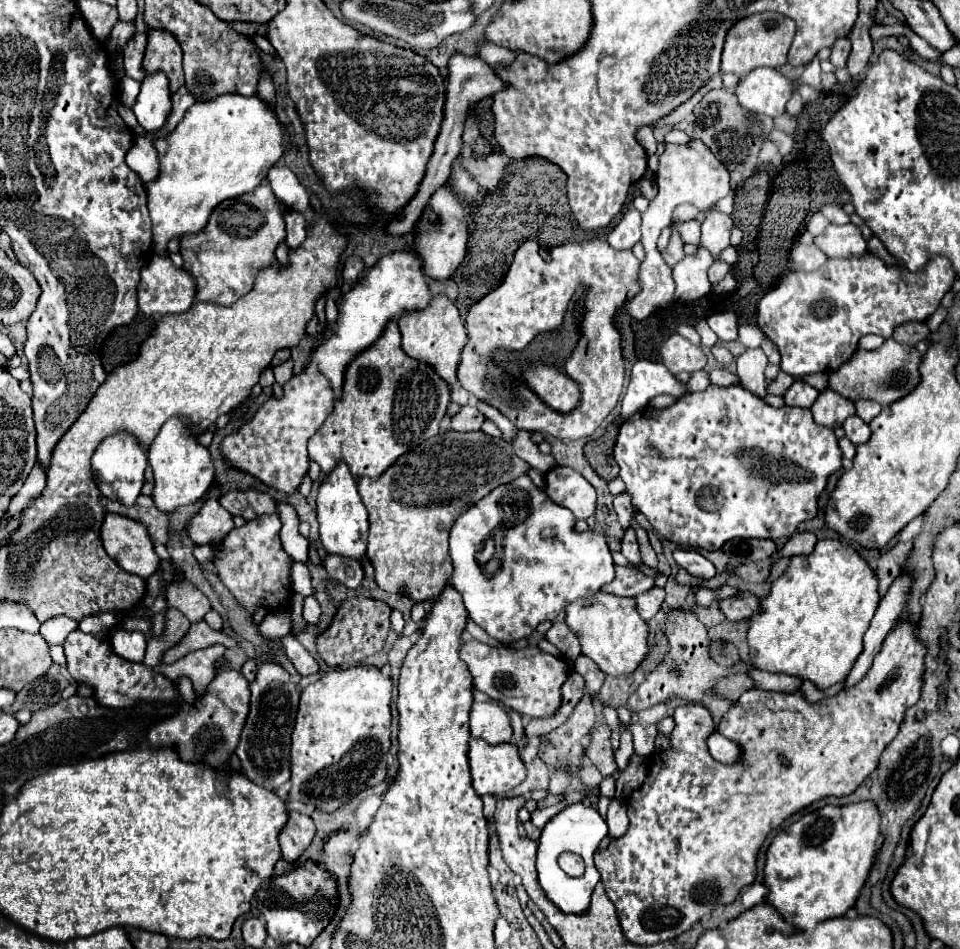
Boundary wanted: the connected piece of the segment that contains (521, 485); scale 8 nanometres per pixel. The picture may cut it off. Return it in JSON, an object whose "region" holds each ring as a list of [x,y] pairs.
{"region":[[[527,474],[495,488],[455,520],[449,534],[449,554],[455,568],[451,582],[463,596],[471,620],[499,642],[527,638],[539,622],[555,620],[575,598],[599,592],[615,576],[605,536],[593,530],[577,532],[575,516],[567,508],[555,506]]]}

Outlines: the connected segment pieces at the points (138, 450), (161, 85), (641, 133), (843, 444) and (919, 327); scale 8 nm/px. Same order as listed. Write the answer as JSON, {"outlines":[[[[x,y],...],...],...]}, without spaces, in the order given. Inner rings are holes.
{"outlines":[[[[119,430],[113,436],[105,438],[93,458],[91,458],[91,470],[93,470],[93,480],[101,492],[101,496],[109,500],[119,500],[125,506],[133,506],[137,496],[141,494],[141,486],[145,482],[143,472],[147,468],[147,448],[129,432]]],[[[163,72],[147,74],[141,92],[137,96],[137,102],[133,106],[133,112],[139,120],[139,124],[147,132],[157,132],[167,124],[167,118],[171,116],[171,90],[167,76]]],[[[641,126],[641,128],[637,130],[635,138],[637,138],[637,142],[645,148],[645,152],[647,152],[649,156],[655,154],[655,150],[657,150],[657,140],[653,138],[653,132],[651,132],[649,126]]],[[[841,438],[839,448],[843,448],[843,460],[845,460],[843,468],[849,470],[853,466],[853,458],[855,458],[855,444],[849,438]]],[[[911,324],[911,326],[899,326],[899,330],[895,330],[893,340],[899,342],[899,344],[915,346],[917,342],[925,340],[927,336],[929,336],[927,324]]]]}

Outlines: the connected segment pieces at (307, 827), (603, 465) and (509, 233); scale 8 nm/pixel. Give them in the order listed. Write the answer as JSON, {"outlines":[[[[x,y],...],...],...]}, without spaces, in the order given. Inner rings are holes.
{"outlines":[[[[289,812],[287,830],[283,830],[283,838],[281,838],[283,860],[289,864],[295,864],[303,856],[303,852],[311,846],[315,832],[317,832],[315,824],[309,816]]],[[[609,424],[601,438],[585,444],[585,456],[589,458],[589,464],[595,468],[595,472],[603,480],[613,480],[619,472],[619,466],[613,458],[613,446],[615,446],[617,430],[619,430],[619,424]]],[[[523,158],[505,166],[499,186],[489,192],[475,208],[473,224],[469,224],[471,234],[465,260],[453,274],[453,280],[459,286],[457,306],[463,314],[473,302],[503,282],[513,262],[515,250],[525,240],[531,238],[541,246],[559,246],[563,242],[581,242],[587,238],[571,214],[565,182],[565,172],[545,158]]]]}

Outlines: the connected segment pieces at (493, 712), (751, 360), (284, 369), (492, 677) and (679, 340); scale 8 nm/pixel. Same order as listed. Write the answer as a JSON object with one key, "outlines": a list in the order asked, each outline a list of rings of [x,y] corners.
{"outlines":[[[[473,702],[471,708],[471,738],[481,738],[489,744],[513,740],[513,730],[507,712],[489,702]]],[[[761,348],[745,350],[737,358],[737,374],[739,374],[741,386],[761,398],[767,396],[767,378],[765,378],[767,364],[769,364],[767,356],[763,354]]],[[[287,360],[285,364],[275,366],[275,368],[273,368],[273,372],[275,372],[275,380],[277,380],[277,384],[279,384],[279,386],[283,386],[283,384],[285,384],[285,382],[289,382],[289,380],[291,380],[291,376],[293,376],[293,362],[291,362],[291,360]]],[[[469,640],[461,646],[461,660],[467,664],[473,684],[479,692],[487,694],[493,700],[501,700],[505,706],[517,710],[529,718],[549,718],[555,716],[561,708],[561,686],[573,670],[571,660],[565,656],[545,654],[539,648],[507,650],[493,648],[477,640]]],[[[673,334],[669,336],[663,344],[661,344],[661,356],[663,356],[663,364],[673,372],[697,372],[703,370],[703,366],[707,364],[707,356],[705,352],[691,344],[687,338]]]]}

